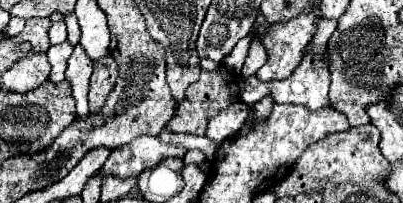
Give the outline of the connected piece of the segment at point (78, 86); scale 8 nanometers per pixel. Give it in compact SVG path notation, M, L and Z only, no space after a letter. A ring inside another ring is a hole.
M76 45L74 53L68 59L68 69L66 69L66 79L72 81L72 95L76 99L76 113L78 117L88 117L90 109L88 109L88 79L92 75L92 59L88 57L88 53Z

